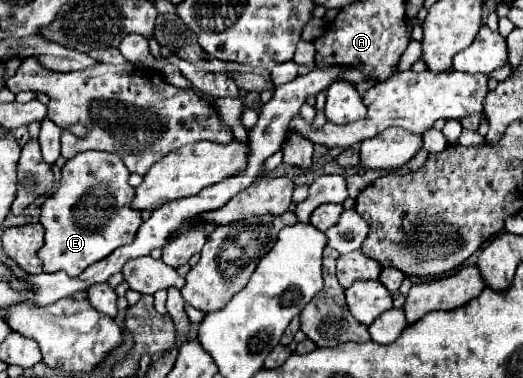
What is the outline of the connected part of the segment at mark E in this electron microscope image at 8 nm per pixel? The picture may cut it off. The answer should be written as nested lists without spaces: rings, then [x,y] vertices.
[[[81,152],[75,158],[67,160],[63,174],[61,174],[61,186],[53,196],[49,196],[41,208],[41,224],[45,228],[45,246],[37,252],[43,260],[43,272],[67,272],[69,276],[81,274],[87,266],[103,260],[109,256],[115,248],[133,242],[137,228],[141,226],[141,212],[133,210],[129,204],[133,200],[135,188],[127,184],[129,170],[121,162],[117,154],[111,152]]]

